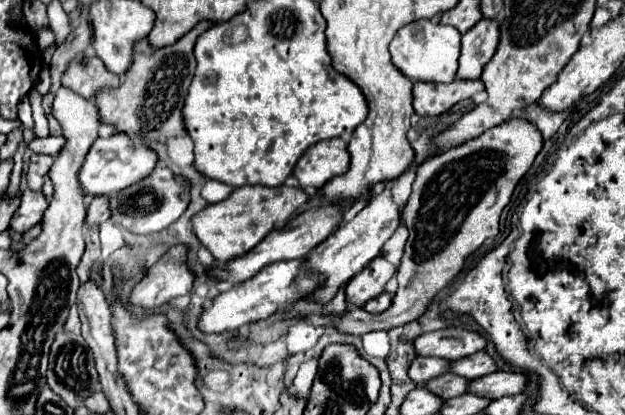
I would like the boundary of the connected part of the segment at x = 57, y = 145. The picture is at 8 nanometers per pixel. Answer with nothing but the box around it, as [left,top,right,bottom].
[29,136,65,158]

